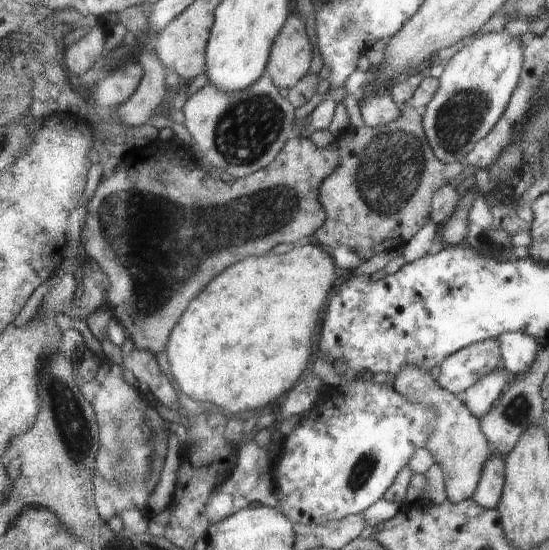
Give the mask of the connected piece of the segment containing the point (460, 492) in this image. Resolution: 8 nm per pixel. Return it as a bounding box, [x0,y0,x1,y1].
[391,365,494,503]

